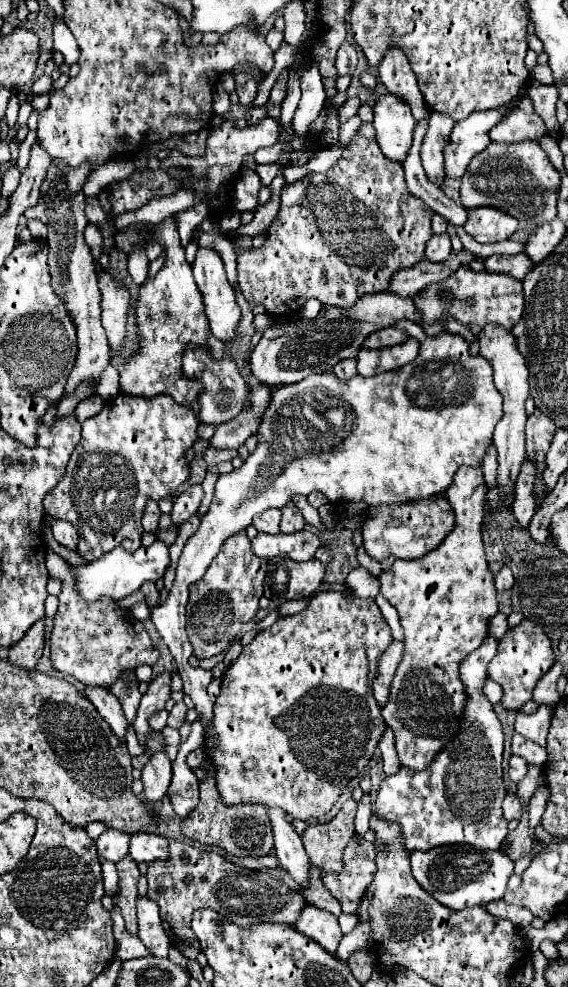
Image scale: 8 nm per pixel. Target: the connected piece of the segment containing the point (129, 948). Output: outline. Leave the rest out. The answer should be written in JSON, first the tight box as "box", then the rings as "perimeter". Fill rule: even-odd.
{"box":[111,887,150,959],"perimeter":[[[119,887],[117,893],[113,895],[115,907],[111,911],[111,919],[113,919],[113,933],[115,933],[115,941],[117,941],[117,957],[119,959],[133,959],[133,957],[145,957],[150,955],[149,949],[143,947],[143,943],[139,939],[133,939],[133,935],[129,935],[125,931],[123,925],[123,917],[121,917],[121,909],[117,907],[117,897],[119,897]]]}

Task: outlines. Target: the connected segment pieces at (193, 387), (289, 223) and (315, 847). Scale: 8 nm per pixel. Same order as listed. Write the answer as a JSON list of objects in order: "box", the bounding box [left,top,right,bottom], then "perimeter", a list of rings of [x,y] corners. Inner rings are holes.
[{"box":[119,217,207,405],"perimeter":[[[167,217],[165,221],[161,221],[157,225],[157,241],[163,247],[163,255],[165,255],[165,263],[159,269],[159,273],[153,277],[153,281],[145,281],[141,285],[139,291],[139,301],[137,301],[137,323],[139,323],[139,335],[141,339],[141,349],[129,359],[129,363],[125,367],[119,369],[119,385],[121,385],[121,393],[133,393],[133,395],[145,395],[145,397],[155,397],[155,395],[171,395],[179,405],[191,405],[191,401],[195,401],[195,393],[201,389],[201,385],[189,381],[183,377],[181,373],[181,355],[185,345],[193,343],[193,345],[207,345],[205,343],[205,335],[207,335],[207,317],[205,317],[204,303],[201,291],[193,279],[191,273],[191,265],[185,259],[185,249],[179,241],[179,233],[177,233],[177,221],[175,217]]]},{"box":[237,123,433,317],"perimeter":[[[361,123],[359,133],[353,137],[353,141],[349,143],[349,147],[343,151],[343,157],[327,171],[327,173],[307,173],[303,179],[285,185],[281,189],[281,209],[277,213],[277,217],[273,219],[269,231],[267,231],[267,239],[261,247],[255,249],[240,250],[237,253],[237,283],[241,293],[245,295],[245,299],[251,305],[263,305],[267,309],[269,315],[275,317],[289,317],[293,313],[297,313],[307,299],[315,297],[319,299],[323,305],[333,305],[333,307],[353,307],[363,295],[371,295],[371,293],[379,293],[385,291],[387,283],[389,283],[389,275],[393,275],[393,271],[399,271],[401,267],[413,267],[413,263],[419,263],[423,259],[423,251],[425,251],[425,243],[431,239],[433,231],[431,231],[431,215],[433,211],[415,195],[411,195],[411,191],[405,185],[405,177],[403,177],[403,167],[397,161],[391,161],[389,157],[385,157],[375,141],[375,131],[371,123]]]},{"box":[301,799,357,873],"perimeter":[[[349,799],[343,803],[341,811],[331,821],[307,827],[301,835],[309,859],[313,859],[313,865],[317,865],[323,873],[337,873],[343,869],[343,851],[355,835],[355,811],[357,803]]]}]

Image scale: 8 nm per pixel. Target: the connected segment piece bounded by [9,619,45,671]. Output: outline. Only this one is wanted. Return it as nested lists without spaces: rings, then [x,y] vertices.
[[[41,619],[41,623],[35,623],[27,633],[25,639],[17,641],[13,647],[9,647],[9,663],[13,663],[15,667],[21,669],[35,669],[41,653],[43,653],[43,627],[45,621]]]

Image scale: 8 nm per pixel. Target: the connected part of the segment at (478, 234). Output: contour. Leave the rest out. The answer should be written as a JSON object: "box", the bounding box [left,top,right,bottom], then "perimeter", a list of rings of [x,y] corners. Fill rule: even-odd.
{"box":[465,207,517,243],"perimeter":[[[493,207],[469,209],[465,231],[479,243],[497,243],[509,239],[517,229],[517,219]]]}

